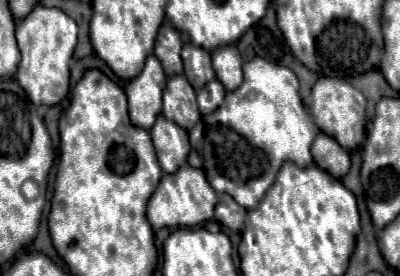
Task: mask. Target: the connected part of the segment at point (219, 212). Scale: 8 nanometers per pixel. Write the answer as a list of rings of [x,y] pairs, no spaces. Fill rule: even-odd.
[[[220,193],[214,219],[216,219],[222,227],[228,227],[228,229],[232,229],[232,231],[242,231],[242,229],[244,229],[244,221],[246,221],[246,213],[248,213],[248,211],[246,211],[244,207],[240,207],[230,195]]]

